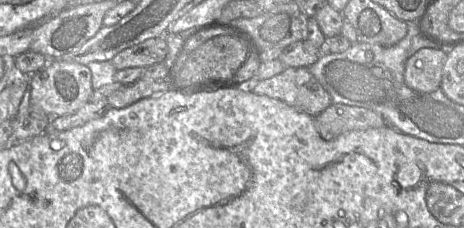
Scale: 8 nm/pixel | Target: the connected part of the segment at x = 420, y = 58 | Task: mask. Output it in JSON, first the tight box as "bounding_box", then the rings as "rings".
{"bounding_box":[405,47,447,93],"rings":[[[433,47],[419,49],[405,64],[405,84],[421,93],[431,93],[440,88],[447,51]]]}

